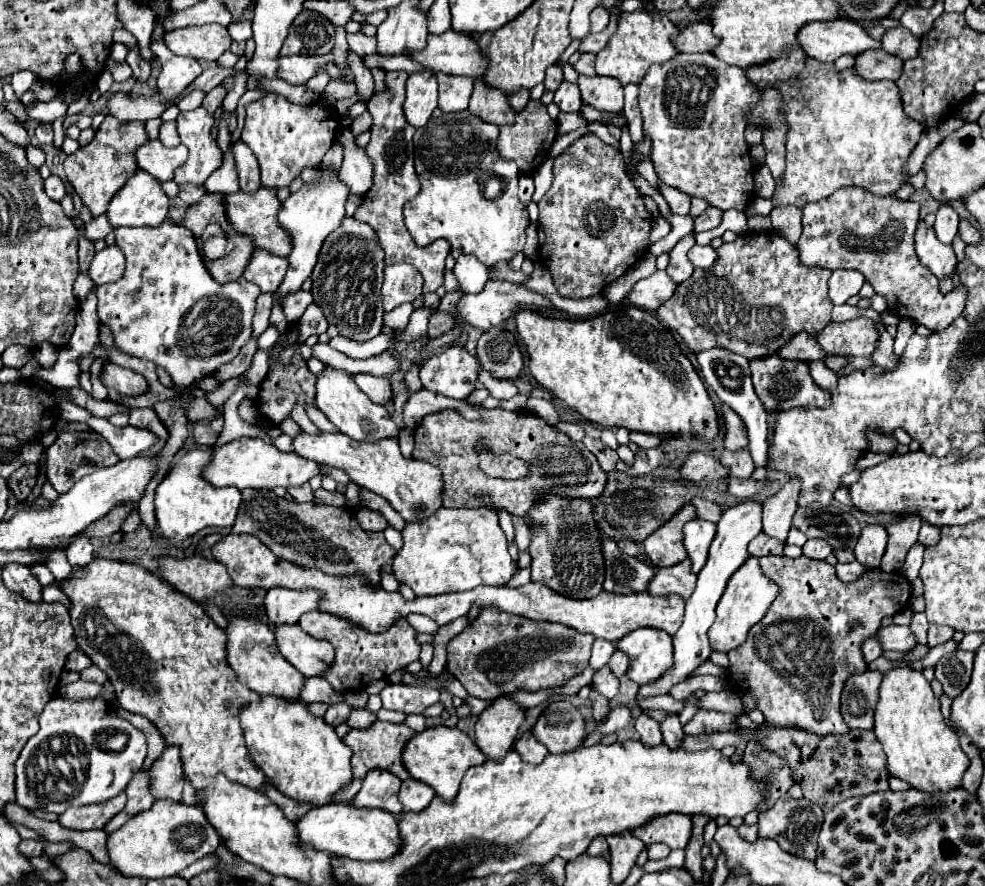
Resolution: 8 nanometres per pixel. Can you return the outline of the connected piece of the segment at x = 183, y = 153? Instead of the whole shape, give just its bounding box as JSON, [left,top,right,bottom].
[135,139,187,181]

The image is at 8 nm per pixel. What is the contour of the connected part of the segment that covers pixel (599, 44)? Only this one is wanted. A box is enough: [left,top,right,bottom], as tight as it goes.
[579,15,617,53]

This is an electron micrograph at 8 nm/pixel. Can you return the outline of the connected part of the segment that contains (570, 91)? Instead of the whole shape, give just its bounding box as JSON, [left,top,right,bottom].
[555,81,581,111]

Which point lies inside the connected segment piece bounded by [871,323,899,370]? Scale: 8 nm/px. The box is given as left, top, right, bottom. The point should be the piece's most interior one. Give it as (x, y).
(884, 356)

